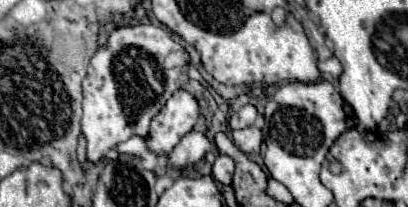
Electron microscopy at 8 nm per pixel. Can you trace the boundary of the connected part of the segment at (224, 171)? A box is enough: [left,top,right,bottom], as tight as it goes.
[212,155,234,185]

